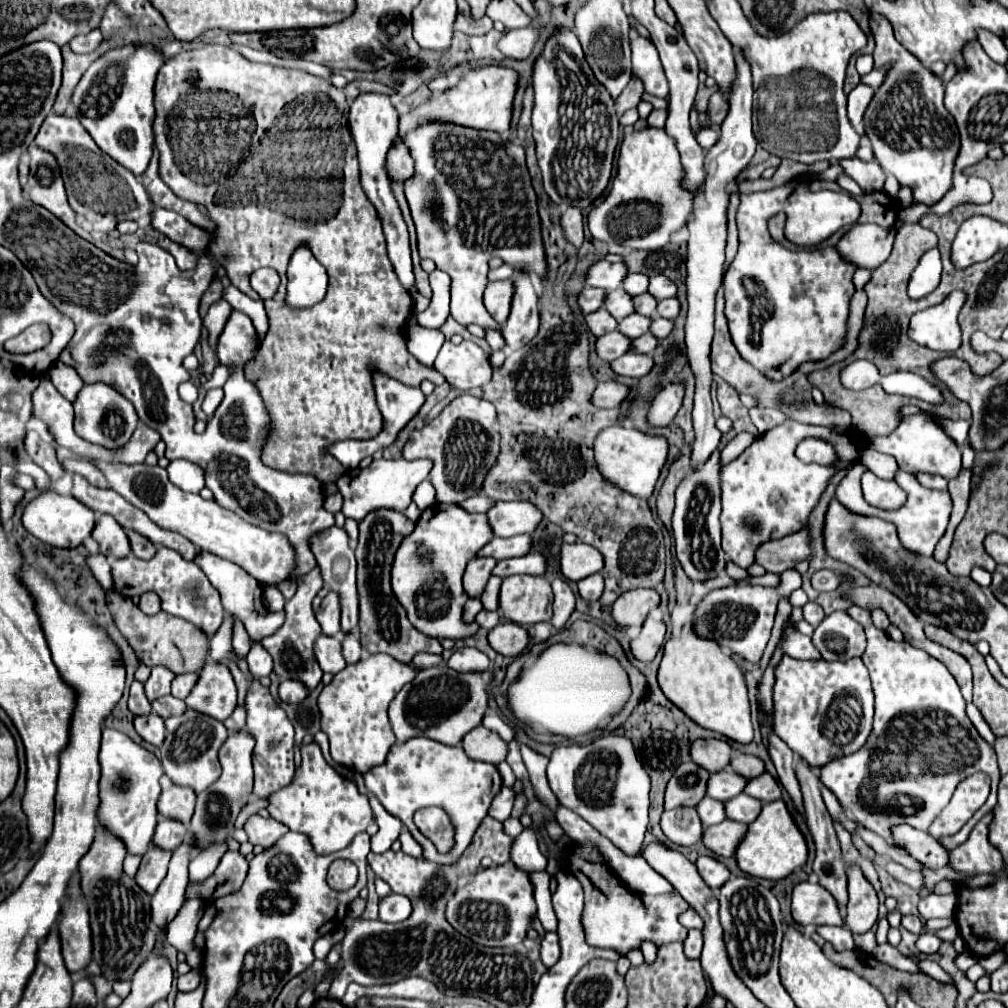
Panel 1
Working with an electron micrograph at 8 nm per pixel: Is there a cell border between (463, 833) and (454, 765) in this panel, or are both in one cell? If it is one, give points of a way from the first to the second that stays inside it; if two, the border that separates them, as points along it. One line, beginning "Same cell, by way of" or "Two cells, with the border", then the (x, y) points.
Same cell, by way of (457, 799)

